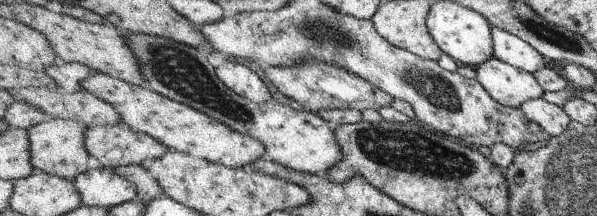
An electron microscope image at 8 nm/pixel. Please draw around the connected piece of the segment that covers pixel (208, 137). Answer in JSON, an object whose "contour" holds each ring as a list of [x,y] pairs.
{"contour":[[[94,72],[81,82],[81,88],[114,106],[120,113],[122,123],[133,131],[155,138],[170,150],[178,150],[191,157],[218,163],[228,168],[249,168],[255,160],[266,155],[267,146],[259,140],[238,132],[187,104],[162,96],[148,86],[132,84],[121,78]]]}

